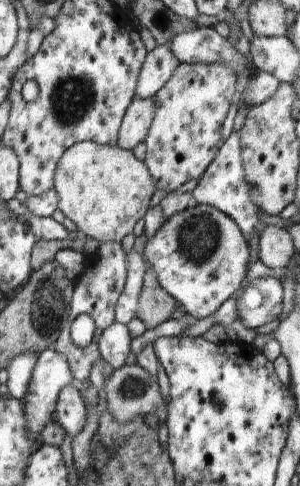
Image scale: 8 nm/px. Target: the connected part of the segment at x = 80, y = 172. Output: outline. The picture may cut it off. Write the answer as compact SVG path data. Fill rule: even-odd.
M89 140L70 142L65 156L54 173L54 188L58 208L73 220L78 230L98 242L118 243L133 232L135 223L148 211L149 200L156 188L149 169L130 150L100 145Z

